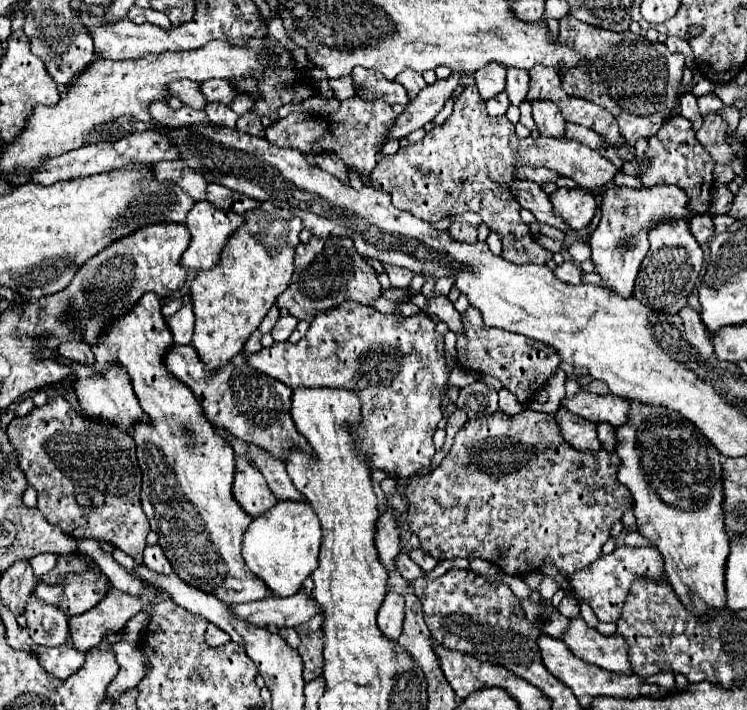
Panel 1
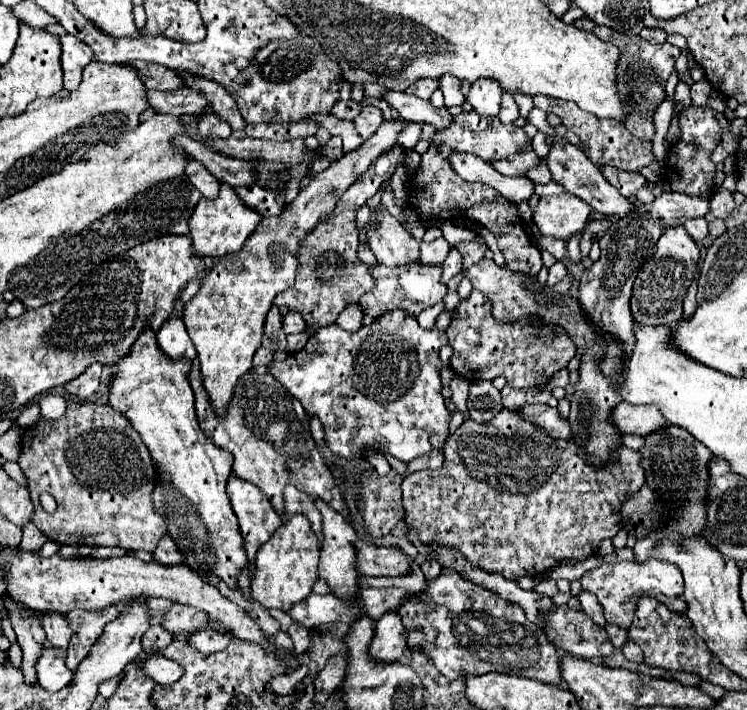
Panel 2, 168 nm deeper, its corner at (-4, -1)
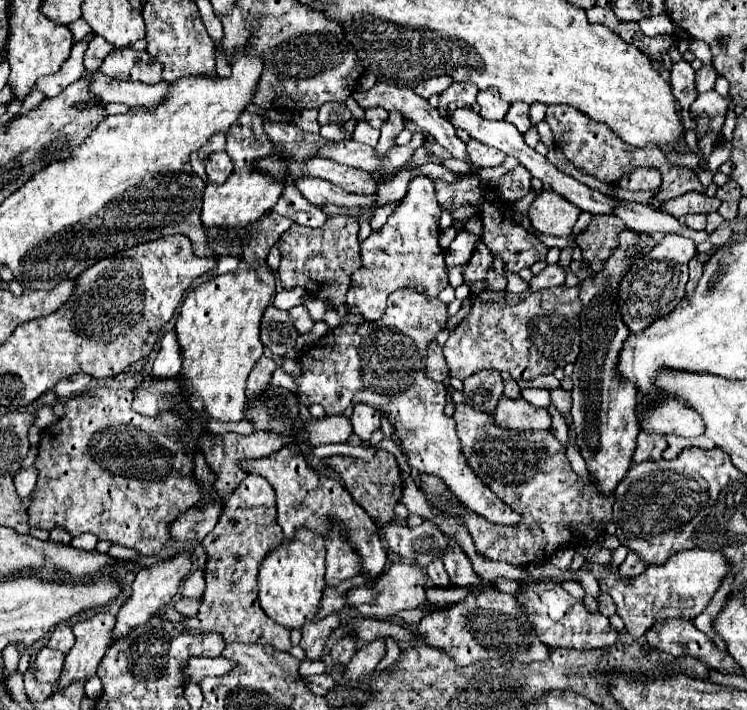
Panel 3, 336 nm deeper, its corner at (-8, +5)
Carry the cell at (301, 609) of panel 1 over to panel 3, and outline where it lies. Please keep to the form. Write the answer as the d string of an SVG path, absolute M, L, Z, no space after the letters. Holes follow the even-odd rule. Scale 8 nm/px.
M393 563L389 567L389 573L385 571L371 587L369 585L361 585L355 587L347 593L347 601L349 607L357 609L363 615L375 615L375 617L389 617L395 615L403 609L415 609L419 607L419 601L425 601L425 581L427 575L411 563Z

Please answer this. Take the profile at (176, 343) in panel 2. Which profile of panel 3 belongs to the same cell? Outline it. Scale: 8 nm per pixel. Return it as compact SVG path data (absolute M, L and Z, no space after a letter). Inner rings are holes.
M169 331L161 339L161 349L153 361L153 369L149 371L149 375L153 379L171 379L179 373L179 365L179 343L175 343L175 331Z

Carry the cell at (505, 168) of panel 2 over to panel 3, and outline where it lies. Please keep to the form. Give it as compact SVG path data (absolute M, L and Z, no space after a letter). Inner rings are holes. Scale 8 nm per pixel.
M471 139L467 143L467 161L479 167L497 167L503 163L503 153L499 153L499 149L491 149L489 145Z

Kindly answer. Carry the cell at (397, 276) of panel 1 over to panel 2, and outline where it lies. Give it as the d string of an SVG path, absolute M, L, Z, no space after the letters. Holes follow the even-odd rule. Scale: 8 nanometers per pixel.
M383 205L379 225L373 227L367 223L369 229L369 247L373 255L387 267L407 267L415 259L419 259L419 245L421 241L415 239Z

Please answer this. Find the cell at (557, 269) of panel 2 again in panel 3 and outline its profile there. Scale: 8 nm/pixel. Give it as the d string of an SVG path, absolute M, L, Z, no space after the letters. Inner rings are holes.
M547 265L539 275L535 275L529 281L529 291L541 291L541 289L551 289L559 287L565 283L565 271L559 265Z

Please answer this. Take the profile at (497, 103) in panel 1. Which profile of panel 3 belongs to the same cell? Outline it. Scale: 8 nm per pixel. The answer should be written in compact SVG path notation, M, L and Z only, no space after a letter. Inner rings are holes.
M517 101L515 105L511 105L505 121L513 123L521 133L529 131L529 127L531 127L531 121L529 121L529 105L523 105L521 101Z

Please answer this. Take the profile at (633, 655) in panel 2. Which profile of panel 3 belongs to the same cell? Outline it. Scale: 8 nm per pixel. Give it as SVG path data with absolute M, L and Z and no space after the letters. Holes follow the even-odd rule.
M691 549L677 553L667 565L645 569L635 581L619 581L617 571L609 571L601 579L601 591L611 595L617 605L617 615L625 621L625 631L635 637L667 619L695 619L709 605L721 581L731 575L731 561L717 551Z

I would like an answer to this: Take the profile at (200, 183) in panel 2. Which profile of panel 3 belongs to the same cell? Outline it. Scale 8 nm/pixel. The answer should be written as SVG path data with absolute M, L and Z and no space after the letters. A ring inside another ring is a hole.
M221 151L221 153L213 153L209 159L207 159L207 175L211 179L211 183L223 183L227 181L227 177L233 173L233 159L229 157L227 151Z

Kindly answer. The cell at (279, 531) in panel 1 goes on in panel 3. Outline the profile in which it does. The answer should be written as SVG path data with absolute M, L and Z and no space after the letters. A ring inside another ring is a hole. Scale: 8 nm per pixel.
M299 529L295 541L283 541L277 551L271 551L259 569L259 603L267 617L287 629L301 629L319 611L325 591L325 541Z

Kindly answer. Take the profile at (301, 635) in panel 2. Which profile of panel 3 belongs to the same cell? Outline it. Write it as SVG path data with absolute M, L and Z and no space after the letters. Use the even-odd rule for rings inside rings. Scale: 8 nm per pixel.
M331 613L319 621L311 621L303 627L301 637L301 649L305 651L309 661L321 661L323 659L323 647L327 637L341 625L339 613Z

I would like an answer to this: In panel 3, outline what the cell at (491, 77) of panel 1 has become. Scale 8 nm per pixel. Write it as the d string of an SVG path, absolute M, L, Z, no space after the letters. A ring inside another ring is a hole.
M487 89L487 91L481 91L479 97L477 97L477 103L481 105L481 117L483 119L505 119L507 111L509 111L509 103L503 101L499 97L499 93L495 93L493 89Z

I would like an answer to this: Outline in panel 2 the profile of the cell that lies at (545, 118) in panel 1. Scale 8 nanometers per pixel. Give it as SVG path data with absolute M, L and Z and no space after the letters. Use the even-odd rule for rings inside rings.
M551 135L551 151L547 155L547 165L549 171L553 175L553 181L563 185L565 191L581 197L583 201L587 201L595 211L603 213L603 215L615 215L615 217L625 217L633 211L633 205L619 195L619 191L615 191L615 187L611 187L611 183L601 175L601 171L587 159L587 155L577 147L565 141L563 135Z

